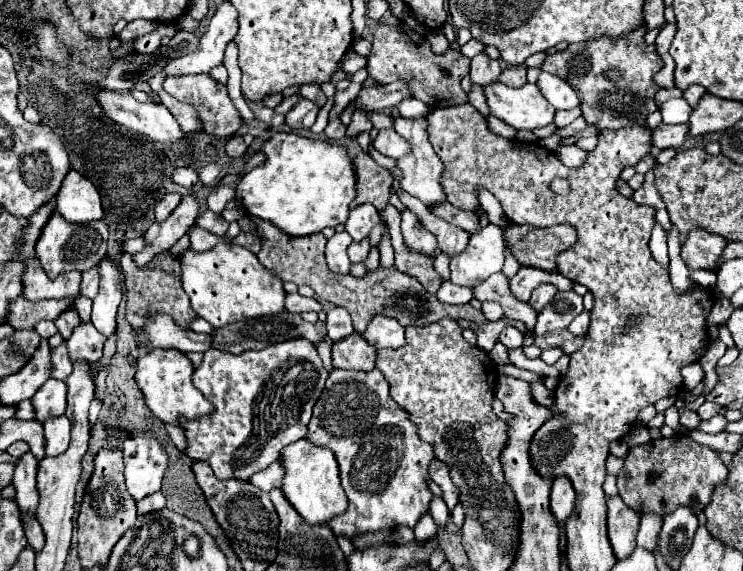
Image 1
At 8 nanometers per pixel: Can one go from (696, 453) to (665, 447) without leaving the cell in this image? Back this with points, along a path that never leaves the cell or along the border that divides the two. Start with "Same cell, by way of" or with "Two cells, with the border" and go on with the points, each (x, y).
Same cell, by way of (678, 453)

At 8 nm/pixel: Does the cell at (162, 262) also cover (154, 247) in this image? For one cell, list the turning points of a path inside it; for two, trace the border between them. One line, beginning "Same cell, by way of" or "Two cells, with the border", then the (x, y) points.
Two cells, with the border (133, 253), (133, 259), (136, 261), (137, 267), (144, 267), (156, 254), (158, 254), (158, 252), (163, 252), (164, 250), (170, 249)

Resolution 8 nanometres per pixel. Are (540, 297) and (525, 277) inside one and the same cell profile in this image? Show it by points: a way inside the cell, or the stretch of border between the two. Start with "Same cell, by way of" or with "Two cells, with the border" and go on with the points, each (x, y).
Two cells, with the border (529, 303), (532, 292), (538, 286), (544, 284), (551, 284), (552, 286), (555, 286), (559, 291)

